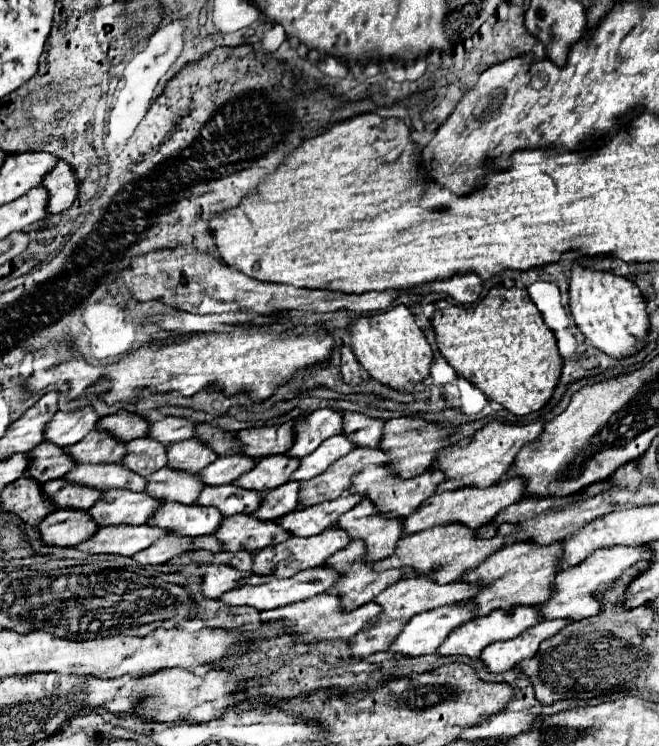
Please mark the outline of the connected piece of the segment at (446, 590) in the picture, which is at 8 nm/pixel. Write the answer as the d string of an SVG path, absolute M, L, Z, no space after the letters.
M411 577L411 579L401 579L393 585L389 585L385 591L381 591L373 599L377 605L381 605L379 617L369 621L369 625L365 625L365 629L361 629L361 633L357 633L355 637L349 639L351 657L359 659L359 657L369 657L377 651L385 651L385 641L391 641L397 635L397 629L401 629L401 625L405 625L405 621L409 621L409 617L415 617L417 613L423 613L425 609L435 609L441 605L453 605L459 601L467 601L473 593L477 593L477 585L467 585L463 581L437 585L435 581L431 581L431 577Z

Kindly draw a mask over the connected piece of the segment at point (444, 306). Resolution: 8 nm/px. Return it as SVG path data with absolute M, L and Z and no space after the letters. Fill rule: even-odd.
M499 285L493 287L481 303L471 307L437 301L435 317L431 319L431 323L437 335L439 351L447 359L447 363L457 371L457 375L465 377L481 393L485 393L491 401L503 405L507 411L523 417L543 409L553 397L553 391L561 377L563 361L557 351L557 341L553 337L553 331L543 323L539 309L533 305L525 289L519 287L507 289Z

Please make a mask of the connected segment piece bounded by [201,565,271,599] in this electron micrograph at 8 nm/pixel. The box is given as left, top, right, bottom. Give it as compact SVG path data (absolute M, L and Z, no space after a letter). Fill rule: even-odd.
M207 565L203 571L203 597L219 599L223 593L237 589L241 585L257 585L265 583L271 577L257 577L253 573L239 573L237 569L229 569L227 565Z

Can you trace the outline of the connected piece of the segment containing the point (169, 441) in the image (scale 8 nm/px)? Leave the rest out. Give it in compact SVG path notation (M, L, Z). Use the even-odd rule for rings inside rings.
M165 417L165 419L149 425L147 437L155 439L163 445L173 445L173 443L179 443L179 441L185 441L185 439L193 437L193 429L195 429L195 425L187 419Z

